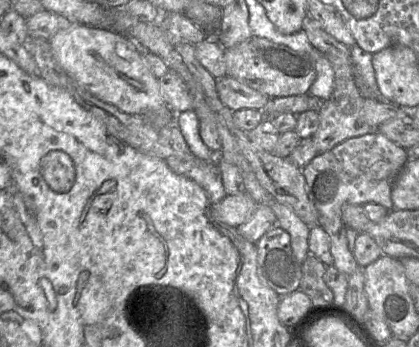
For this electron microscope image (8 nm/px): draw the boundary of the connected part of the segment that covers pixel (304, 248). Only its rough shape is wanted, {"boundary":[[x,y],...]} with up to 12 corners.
{"boundary":[[273,197],[265,205],[289,233],[302,265],[309,253],[310,226]]}

